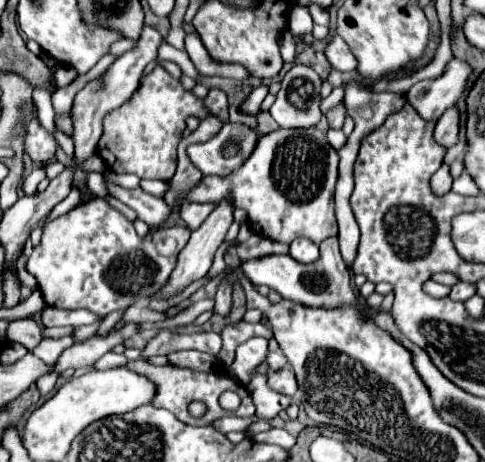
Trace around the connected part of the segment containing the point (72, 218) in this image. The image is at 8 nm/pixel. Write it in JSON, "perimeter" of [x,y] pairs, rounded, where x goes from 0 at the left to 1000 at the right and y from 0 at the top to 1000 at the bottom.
{"perimeter":[[[200,426],[93,487],[85,526],[68,539],[56,565],[56,587],[72,595],[80,630],[89,634],[97,660],[126,669],[184,669],[216,686],[233,673],[249,673],[320,643],[320,634],[344,617],[365,569],[365,554],[386,530],[392,509],[394,500],[384,489],[361,487],[324,491],[311,496],[303,513],[287,513],[274,496],[274,483],[258,465],[221,444],[216,431]]]}

